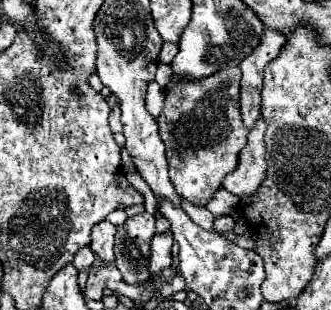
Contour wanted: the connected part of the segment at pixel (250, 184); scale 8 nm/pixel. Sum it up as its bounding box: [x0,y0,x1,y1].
[222,116,266,196]

